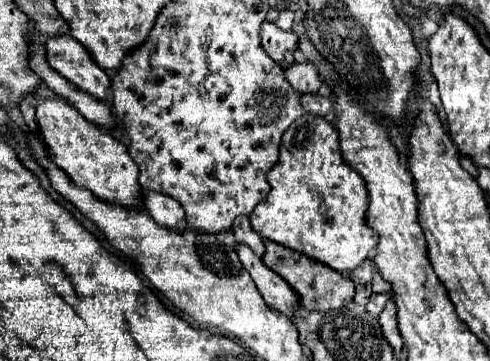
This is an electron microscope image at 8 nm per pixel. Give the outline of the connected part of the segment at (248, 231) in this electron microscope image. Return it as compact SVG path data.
M239 215L239 219L235 219L235 223L233 223L233 235L235 235L237 243L245 243L247 247L253 249L253 253L257 257L263 257L263 253L265 253L263 239L253 231L247 215Z

